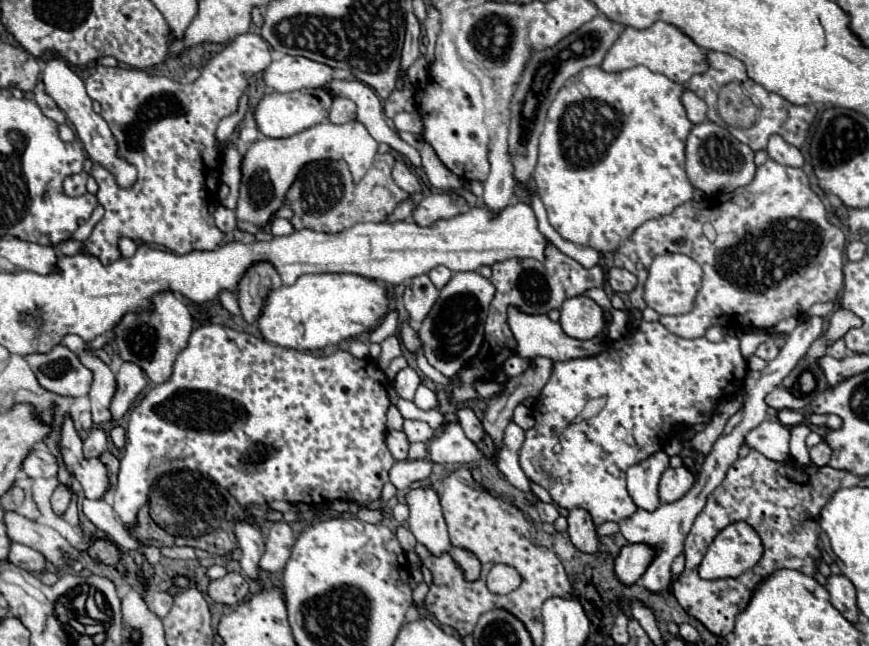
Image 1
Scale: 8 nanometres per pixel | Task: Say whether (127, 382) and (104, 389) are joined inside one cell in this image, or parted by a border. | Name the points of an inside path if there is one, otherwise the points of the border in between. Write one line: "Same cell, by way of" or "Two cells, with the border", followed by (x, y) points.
Two cells, with the border (111, 423), (112, 414), (110, 413), (109, 406), (112, 397), (116, 392), (117, 387), (115, 375)

